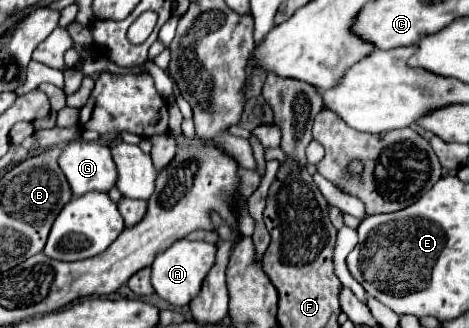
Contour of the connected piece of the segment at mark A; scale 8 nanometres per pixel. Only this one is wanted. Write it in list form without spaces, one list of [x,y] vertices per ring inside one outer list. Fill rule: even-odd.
[[[178,240],[166,252],[158,254],[152,264],[152,286],[156,294],[172,306],[186,306],[200,294],[200,286],[216,262],[216,246],[208,242]]]

